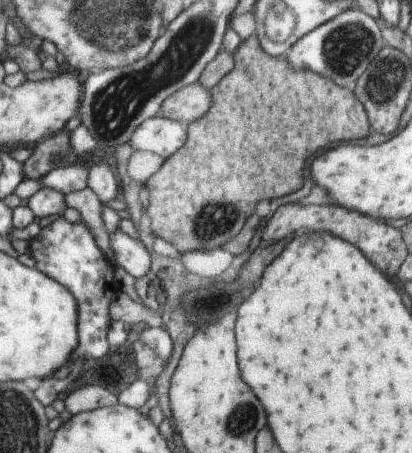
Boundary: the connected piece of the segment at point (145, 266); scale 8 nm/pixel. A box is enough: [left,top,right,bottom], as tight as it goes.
[110,232,150,279]

